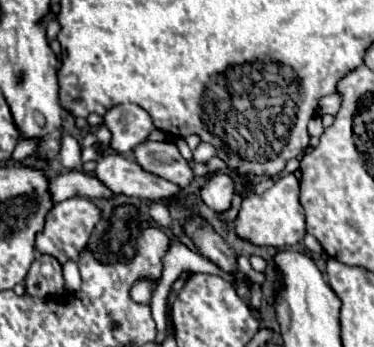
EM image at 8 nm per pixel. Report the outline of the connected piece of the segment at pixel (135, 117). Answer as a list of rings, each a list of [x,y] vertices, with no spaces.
[[[133,103],[115,105],[111,111],[105,113],[103,119],[109,131],[113,133],[111,149],[115,149],[117,153],[133,151],[155,129],[147,111]]]

